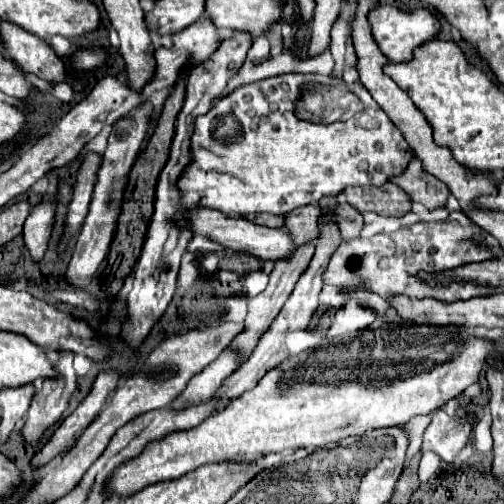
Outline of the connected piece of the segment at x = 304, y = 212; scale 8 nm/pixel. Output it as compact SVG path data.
M307 205L301 209L291 211L287 217L287 229L291 235L295 235L295 241L299 245L305 245L307 241L313 241L319 237L319 217L321 217L321 207L319 205Z

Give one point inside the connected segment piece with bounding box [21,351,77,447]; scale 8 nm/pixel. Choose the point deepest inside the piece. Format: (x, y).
(48, 407)

